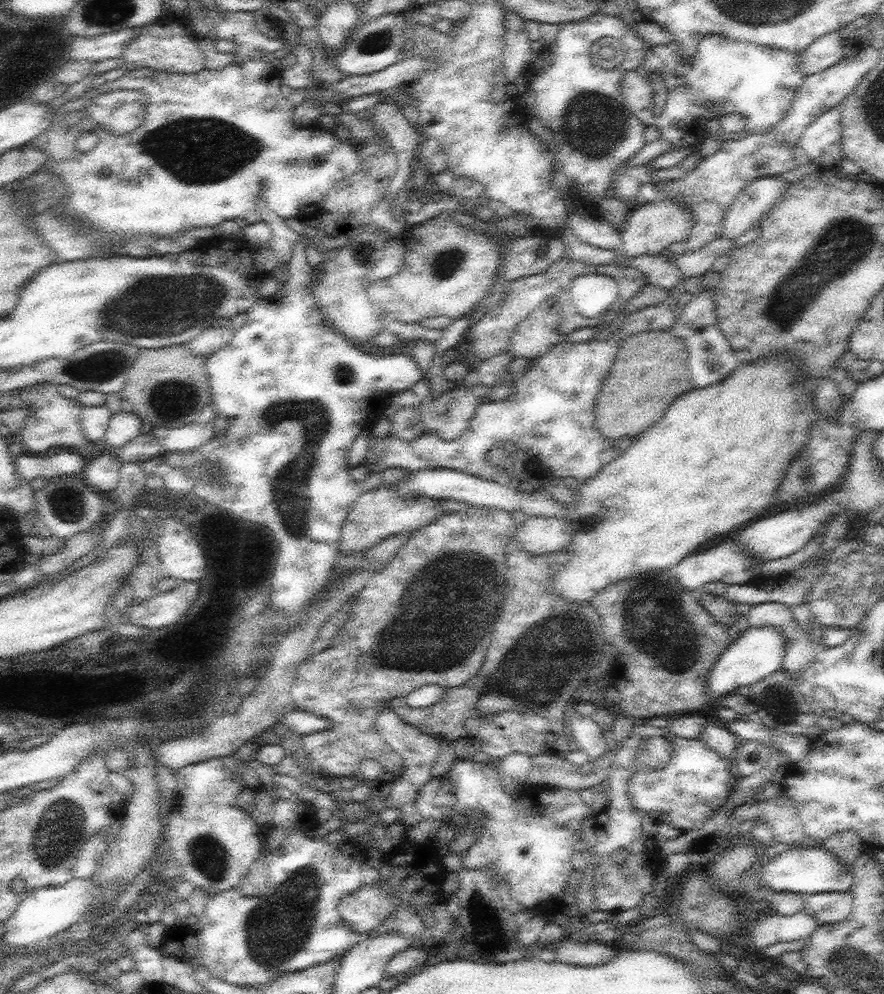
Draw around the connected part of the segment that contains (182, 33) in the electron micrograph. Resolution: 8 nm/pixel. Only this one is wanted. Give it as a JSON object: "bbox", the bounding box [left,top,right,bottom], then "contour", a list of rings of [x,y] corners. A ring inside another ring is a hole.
{"bbox":[121,13,205,74],"contour":[[[170,13],[162,14],[158,21],[137,29],[137,35],[125,48],[121,59],[128,71],[153,68],[153,72],[192,74],[205,68],[205,54],[199,47],[200,35],[190,24],[189,16]]]}

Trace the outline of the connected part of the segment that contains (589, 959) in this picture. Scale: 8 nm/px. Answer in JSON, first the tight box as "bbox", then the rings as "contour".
{"bbox":[554,939,617,967],"contour":[[[572,939],[561,940],[558,945],[554,946],[555,956],[564,964],[584,967],[600,966],[613,959],[617,950],[606,944],[598,944],[598,942],[600,941],[582,943]]]}

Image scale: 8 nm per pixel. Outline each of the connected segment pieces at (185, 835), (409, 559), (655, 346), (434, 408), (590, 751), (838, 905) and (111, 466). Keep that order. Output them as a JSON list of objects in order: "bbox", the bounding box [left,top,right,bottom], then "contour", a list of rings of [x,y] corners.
[{"bbox":[165,753,262,894],"contour":[[[234,753],[176,771],[183,805],[167,816],[165,853],[181,869],[182,878],[211,894],[237,888],[262,852],[260,826],[236,804],[238,794],[247,786],[241,773]]]},{"bbox":[291,505,517,780],"contour":[[[470,505],[468,509],[460,512],[460,514],[444,513],[428,526],[416,530],[408,539],[407,544],[404,544],[394,555],[394,558],[390,562],[387,562],[387,565],[383,569],[378,570],[377,574],[359,592],[356,604],[351,608],[346,622],[337,631],[332,642],[324,650],[302,661],[302,664],[297,668],[296,677],[294,678],[291,689],[292,702],[296,704],[298,711],[312,712],[314,716],[320,716],[320,718],[325,718],[328,722],[332,722],[330,729],[302,737],[302,744],[304,750],[308,752],[309,762],[317,768],[322,777],[327,775],[352,777],[359,773],[358,770],[360,769],[362,760],[372,759],[378,762],[384,770],[391,772],[398,780],[405,771],[404,759],[394,752],[381,737],[381,734],[378,733],[376,729],[378,716],[386,708],[389,708],[390,701],[394,698],[406,697],[410,692],[427,685],[436,684],[444,689],[460,687],[470,681],[480,670],[491,641],[491,634],[495,627],[496,619],[500,616],[504,604],[505,574],[507,573],[506,547],[515,538],[515,534],[517,533],[517,524],[513,515],[512,512],[502,510],[501,508],[494,508],[493,506]]]},{"bbox":[596,326,693,440],"contour":[[[673,326],[668,330],[646,330],[626,338],[620,346],[612,370],[596,399],[596,426],[606,438],[620,440],[636,437],[660,420],[668,407],[683,394],[693,389],[688,362],[688,348],[682,338],[674,336]]]},{"bbox":[412,378,480,441],"contour":[[[426,378],[418,381],[412,387],[412,390],[422,401],[420,410],[425,433],[441,436],[442,439],[447,441],[456,440],[468,430],[472,417],[475,415],[477,406],[480,403],[480,399],[472,393],[471,388],[462,387],[461,385],[434,400]]]},{"bbox":[567,712,608,761],"contour":[[[573,712],[572,715],[574,718],[568,719],[567,725],[570,727],[569,735],[574,740],[575,746],[584,750],[590,761],[604,757],[608,748],[608,735],[592,717],[584,718],[577,712]]]},{"bbox":[805,891,853,927],"contour":[[[851,891],[821,892],[805,897],[805,909],[819,920],[820,927],[847,919],[853,909]]]},{"bbox":[82,451,122,490],"contour":[[[117,451],[110,454],[100,453],[89,460],[82,473],[87,484],[94,489],[112,490],[118,486],[122,465]]]}]

